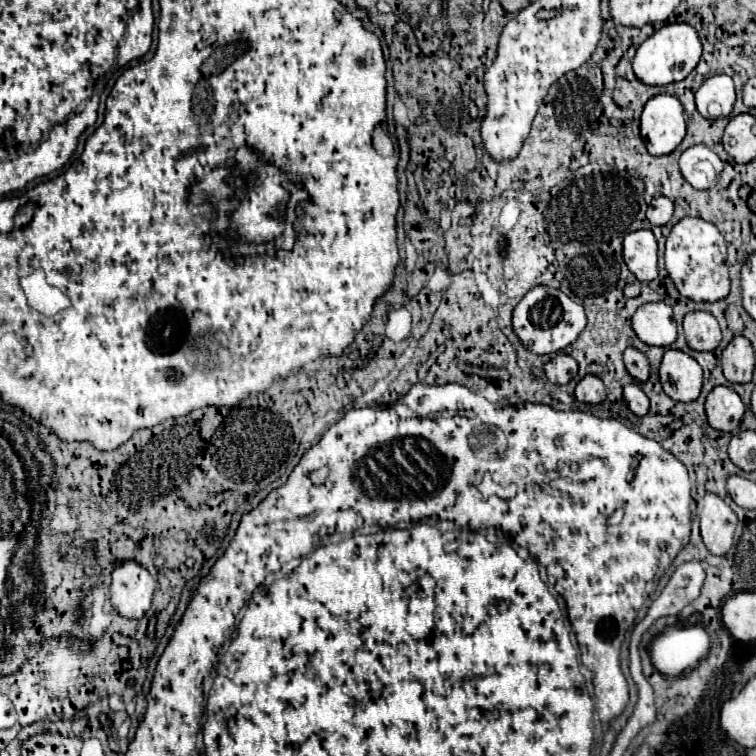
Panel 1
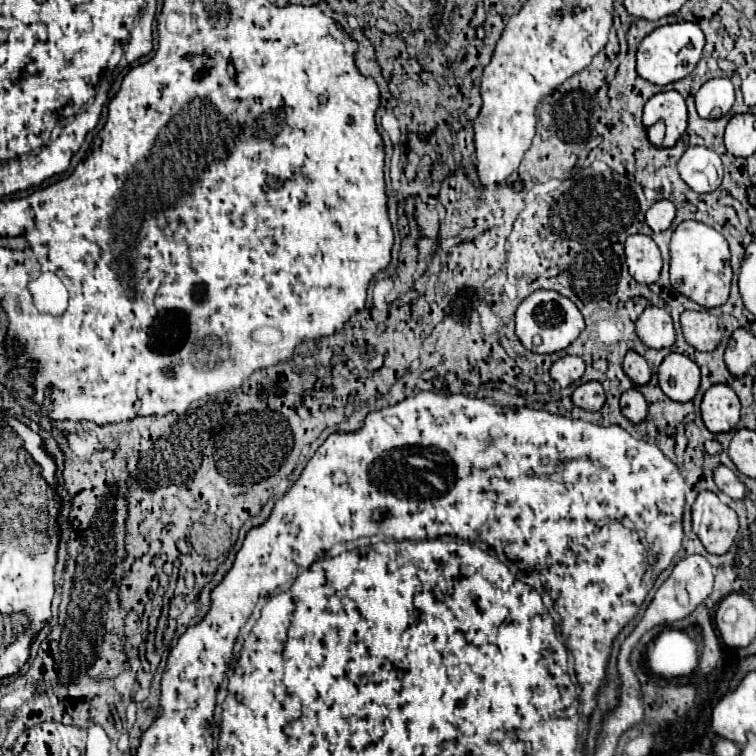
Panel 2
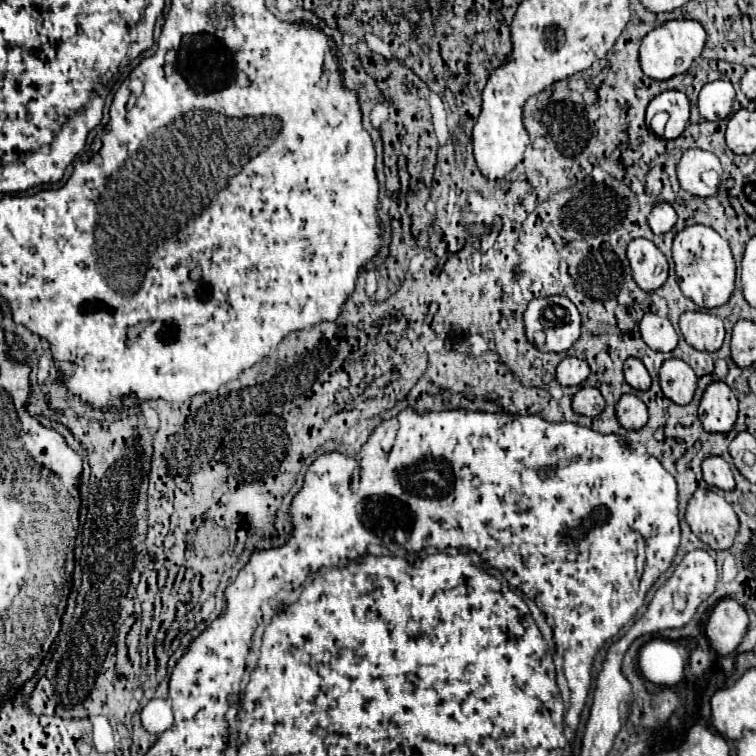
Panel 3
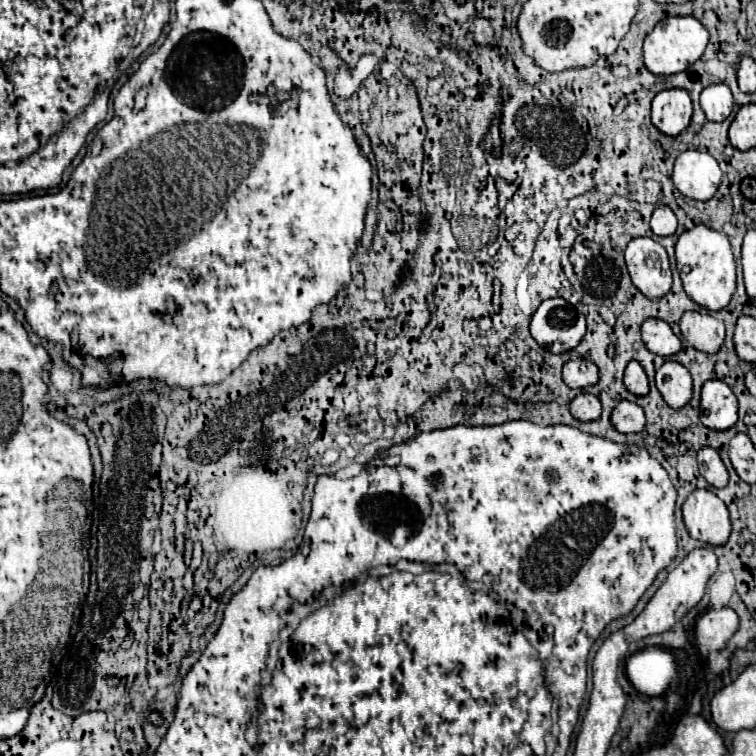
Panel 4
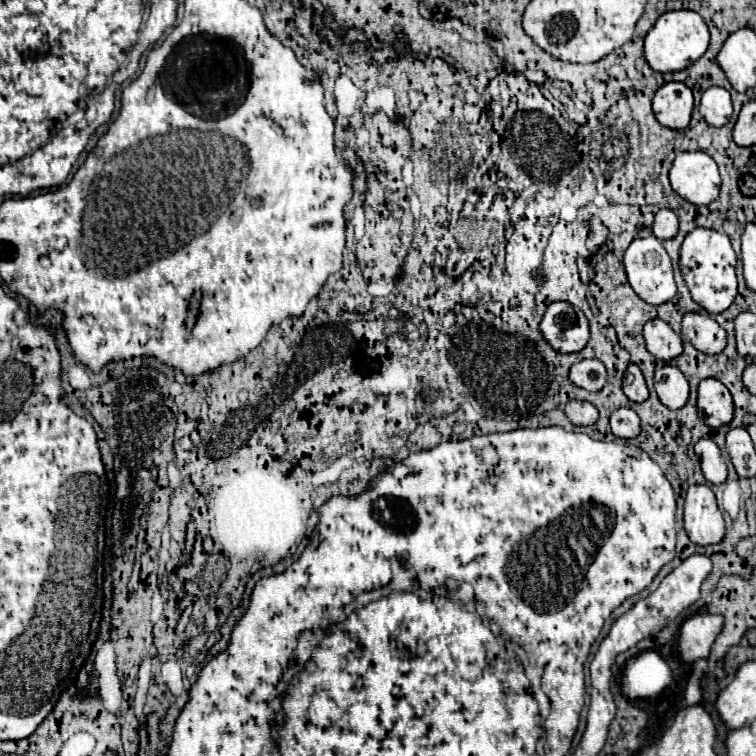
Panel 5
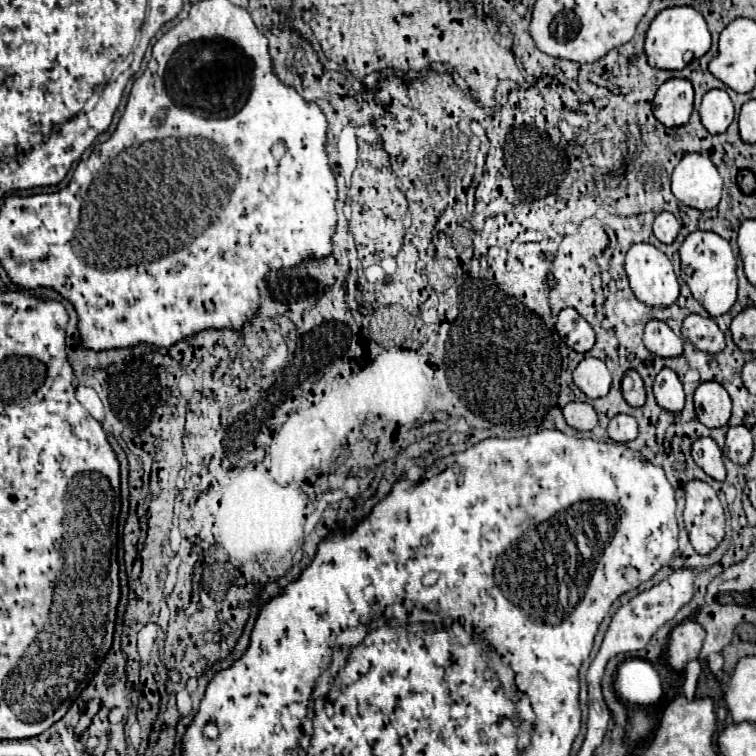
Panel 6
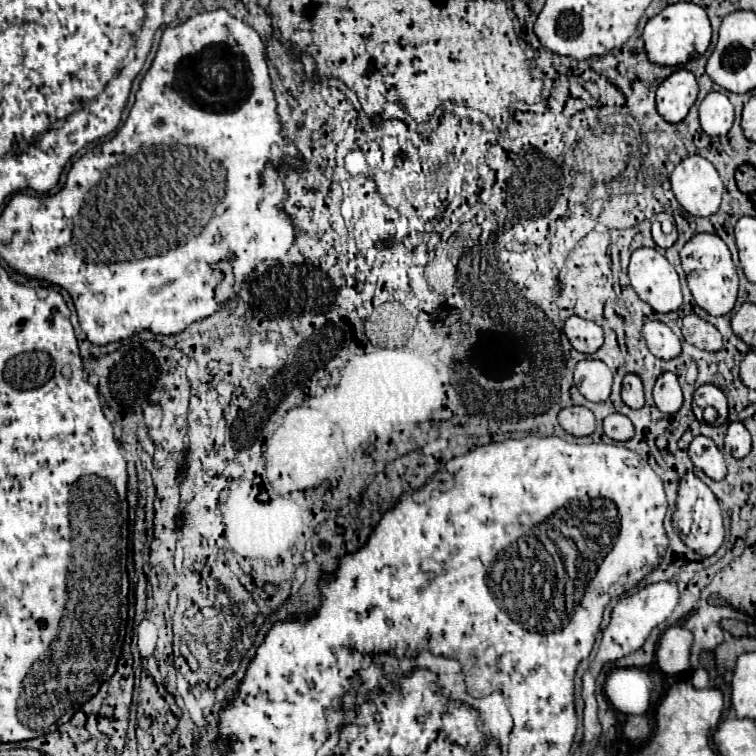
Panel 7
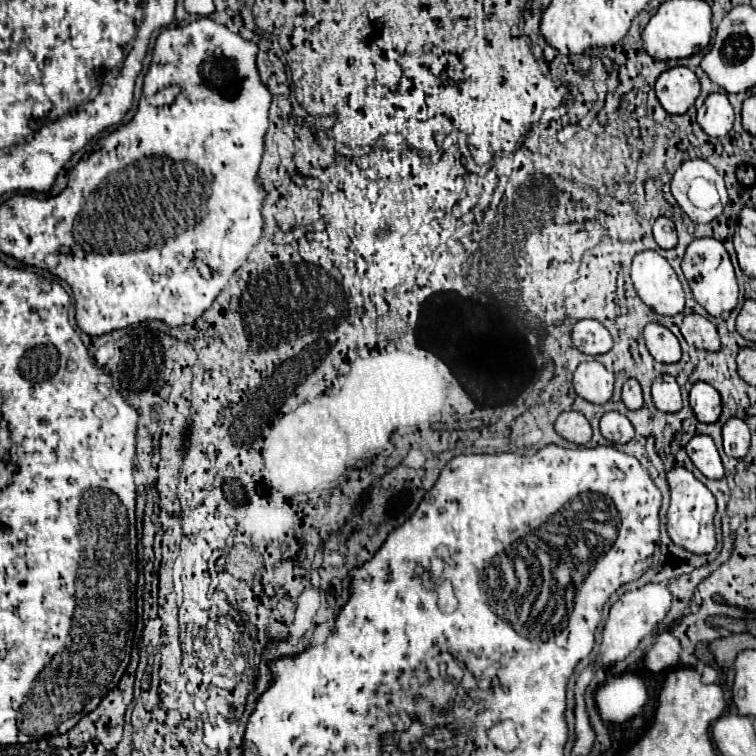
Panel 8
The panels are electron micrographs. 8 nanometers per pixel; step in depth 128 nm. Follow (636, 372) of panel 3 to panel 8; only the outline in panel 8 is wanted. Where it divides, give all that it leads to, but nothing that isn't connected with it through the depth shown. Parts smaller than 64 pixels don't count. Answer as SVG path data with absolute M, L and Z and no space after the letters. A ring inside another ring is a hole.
M630 378L624 388L622 388L622 402L626 404L628 410L640 410L642 408L642 390L640 390L640 384Z

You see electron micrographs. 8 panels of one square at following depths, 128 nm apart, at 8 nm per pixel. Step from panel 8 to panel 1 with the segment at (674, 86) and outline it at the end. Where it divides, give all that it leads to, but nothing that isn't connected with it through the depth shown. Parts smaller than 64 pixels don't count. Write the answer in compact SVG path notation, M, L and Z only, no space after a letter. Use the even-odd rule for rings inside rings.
M670 94L652 96L644 106L640 130L650 154L670 154L686 134L686 114L680 100Z

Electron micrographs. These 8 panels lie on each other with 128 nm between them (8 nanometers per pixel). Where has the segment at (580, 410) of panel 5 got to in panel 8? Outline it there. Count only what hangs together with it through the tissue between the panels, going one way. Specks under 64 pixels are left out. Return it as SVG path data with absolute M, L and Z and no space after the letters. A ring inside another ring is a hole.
M562 412L554 424L556 432L572 444L586 444L592 438L590 422L580 412Z

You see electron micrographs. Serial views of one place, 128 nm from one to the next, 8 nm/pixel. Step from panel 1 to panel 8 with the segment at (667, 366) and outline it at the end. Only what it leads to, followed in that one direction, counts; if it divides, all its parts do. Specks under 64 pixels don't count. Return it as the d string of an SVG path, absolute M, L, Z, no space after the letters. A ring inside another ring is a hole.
M662 374L652 382L652 398L660 412L678 412L682 408L680 386L668 374Z

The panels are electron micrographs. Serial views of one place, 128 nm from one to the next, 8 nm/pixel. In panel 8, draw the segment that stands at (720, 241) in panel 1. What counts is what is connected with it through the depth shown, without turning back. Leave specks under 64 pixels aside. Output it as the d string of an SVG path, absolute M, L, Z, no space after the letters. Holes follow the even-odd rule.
M696 238L686 248L684 260L682 260L682 272L690 284L690 290L694 294L694 300L706 308L710 316L722 316L724 312L732 312L738 304L738 284L734 276L734 268L730 262L730 256L722 242L714 238Z

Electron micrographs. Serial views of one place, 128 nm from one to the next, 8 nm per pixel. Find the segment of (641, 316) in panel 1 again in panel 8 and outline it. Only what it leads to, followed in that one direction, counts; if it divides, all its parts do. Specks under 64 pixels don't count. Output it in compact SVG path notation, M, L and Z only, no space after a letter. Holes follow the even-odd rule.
M648 324L644 328L644 340L646 340L650 354L658 362L672 364L672 362L678 362L682 356L678 338L668 328L664 328L662 324Z

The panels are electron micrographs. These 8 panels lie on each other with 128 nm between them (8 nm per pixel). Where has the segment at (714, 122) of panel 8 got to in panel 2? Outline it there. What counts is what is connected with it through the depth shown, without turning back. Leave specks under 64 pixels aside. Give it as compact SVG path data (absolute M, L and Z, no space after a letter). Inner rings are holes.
M728 78L708 80L696 94L696 110L700 118L710 118L714 108L720 108L722 114L728 114L734 104L734 86Z

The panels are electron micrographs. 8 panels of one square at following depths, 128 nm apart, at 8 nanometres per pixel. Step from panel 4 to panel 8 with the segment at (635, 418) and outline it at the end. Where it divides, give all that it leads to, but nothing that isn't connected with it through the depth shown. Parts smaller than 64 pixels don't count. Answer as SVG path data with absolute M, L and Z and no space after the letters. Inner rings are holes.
M606 412L600 418L600 432L614 444L626 444L634 438L634 426L620 412Z

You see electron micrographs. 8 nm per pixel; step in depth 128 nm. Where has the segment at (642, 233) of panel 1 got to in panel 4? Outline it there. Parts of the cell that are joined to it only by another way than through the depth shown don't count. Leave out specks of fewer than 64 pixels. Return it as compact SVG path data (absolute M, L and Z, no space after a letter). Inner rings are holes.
M634 238L626 248L626 266L632 284L650 300L670 292L672 272L666 250L652 238Z

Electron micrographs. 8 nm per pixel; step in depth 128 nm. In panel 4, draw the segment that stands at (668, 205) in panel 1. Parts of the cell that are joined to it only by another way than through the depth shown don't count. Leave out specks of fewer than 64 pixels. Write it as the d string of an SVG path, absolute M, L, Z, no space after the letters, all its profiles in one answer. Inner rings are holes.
M660 206L654 210L650 228L656 236L672 236L676 232L676 216L668 206Z

